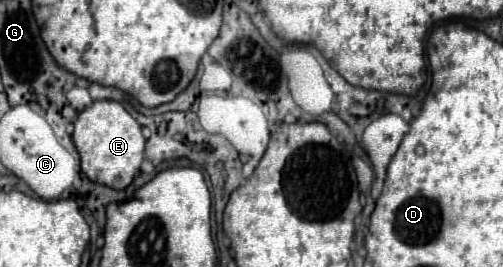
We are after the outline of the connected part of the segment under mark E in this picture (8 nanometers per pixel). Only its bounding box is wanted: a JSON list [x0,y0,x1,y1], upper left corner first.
[72,101,146,189]

